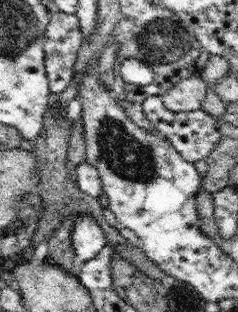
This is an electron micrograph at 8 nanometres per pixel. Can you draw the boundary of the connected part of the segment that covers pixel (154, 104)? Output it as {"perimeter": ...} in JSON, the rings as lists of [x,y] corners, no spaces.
{"perimeter":[[[151,95],[142,102],[142,110],[151,126],[155,127],[166,139],[169,139],[180,156],[189,163],[195,164],[202,159],[207,160],[208,155],[222,137],[216,119],[202,108],[176,113],[167,109],[160,96]]]}

